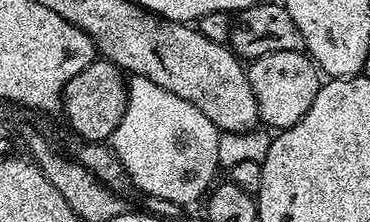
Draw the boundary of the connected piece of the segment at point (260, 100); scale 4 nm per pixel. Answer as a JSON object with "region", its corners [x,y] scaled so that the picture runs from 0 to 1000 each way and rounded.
{"region":[[[754,225],[743,243],[711,243],[670,293],[668,320],[703,554],[730,559],[738,586],[797,568],[797,550],[841,495],[841,459],[851,459],[851,423],[873,374],[870,329],[822,230]]]}

